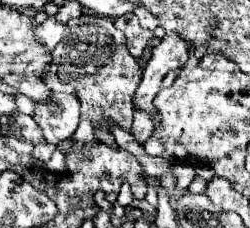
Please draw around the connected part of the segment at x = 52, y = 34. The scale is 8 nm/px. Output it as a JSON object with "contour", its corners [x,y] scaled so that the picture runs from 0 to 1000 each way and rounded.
{"contour":[[[196,75],[188,92],[172,92],[148,136],[140,136],[140,180],[180,197],[196,224],[236,189],[236,171],[252,162],[252,101],[220,92],[220,75]]]}

